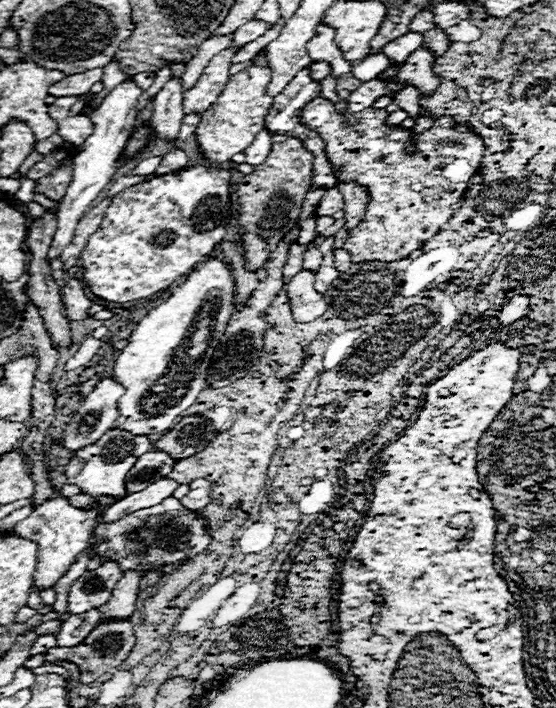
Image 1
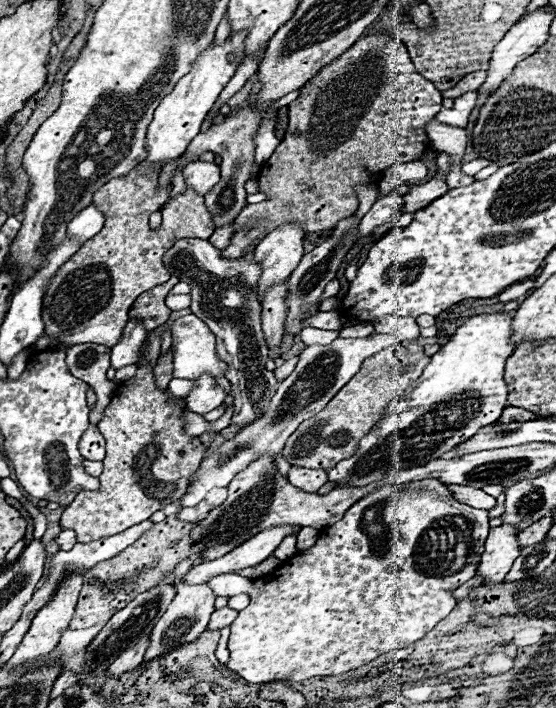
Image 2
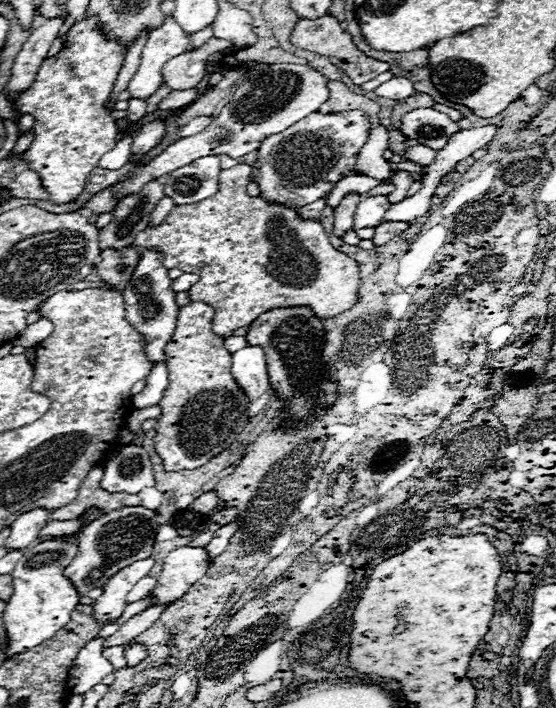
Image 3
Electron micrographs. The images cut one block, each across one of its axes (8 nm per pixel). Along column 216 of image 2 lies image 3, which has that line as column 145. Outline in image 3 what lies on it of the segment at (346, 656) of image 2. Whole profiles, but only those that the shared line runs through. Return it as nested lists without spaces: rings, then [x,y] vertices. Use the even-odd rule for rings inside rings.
[[[146,576],[142,578],[128,593],[126,597],[127,603],[138,601],[147,596],[153,590],[156,583],[157,580],[154,577]]]

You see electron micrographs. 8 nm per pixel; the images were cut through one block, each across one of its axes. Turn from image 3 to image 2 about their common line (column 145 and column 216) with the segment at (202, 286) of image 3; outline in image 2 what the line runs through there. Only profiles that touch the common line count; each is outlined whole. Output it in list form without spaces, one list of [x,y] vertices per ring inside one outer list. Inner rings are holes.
[[[388,32],[364,34],[340,58],[336,58],[318,74],[314,74],[300,90],[300,96],[288,106],[290,122],[282,144],[276,148],[270,160],[262,164],[258,182],[256,178],[250,178],[246,182],[248,194],[262,192],[268,198],[258,204],[248,204],[240,212],[240,216],[234,220],[234,236],[232,224],[226,224],[222,228],[216,228],[208,240],[212,242],[212,246],[222,250],[224,258],[244,258],[244,250],[248,246],[248,252],[254,252],[252,244],[256,244],[256,240],[266,238],[266,234],[270,234],[272,230],[276,230],[276,226],[282,226],[284,222],[300,224],[304,234],[324,234],[334,230],[336,222],[352,216],[358,210],[358,196],[354,186],[366,184],[370,188],[378,188],[378,178],[386,174],[394,164],[416,162],[424,158],[424,154],[430,150],[426,124],[440,112],[440,108],[442,92],[436,90],[432,82],[428,82],[414,70],[414,64],[404,44],[396,42]],[[298,136],[304,140],[306,150],[314,156],[298,156]]]

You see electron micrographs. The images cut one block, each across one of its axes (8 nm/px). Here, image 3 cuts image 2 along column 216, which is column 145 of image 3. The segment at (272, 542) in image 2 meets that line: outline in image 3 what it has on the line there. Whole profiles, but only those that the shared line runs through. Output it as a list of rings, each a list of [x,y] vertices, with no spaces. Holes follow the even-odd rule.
[[[144,558],[134,562],[132,566],[126,566],[124,570],[116,572],[104,586],[104,594],[92,604],[94,608],[94,618],[100,624],[106,624],[108,618],[118,618],[122,616],[126,608],[126,594],[134,588],[134,584],[148,576],[148,572],[154,566],[154,558]]]

